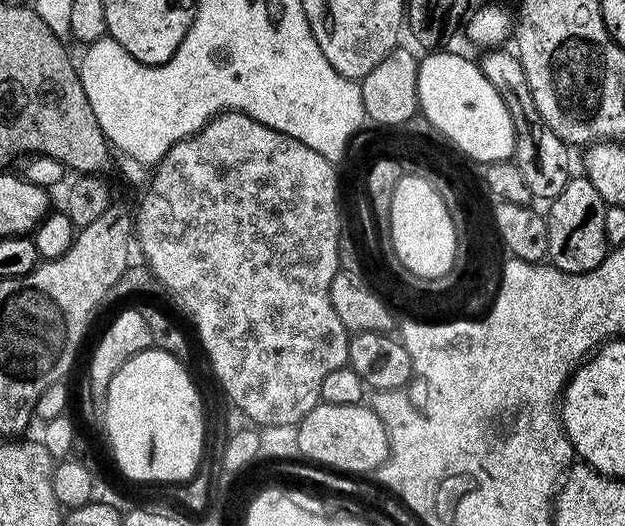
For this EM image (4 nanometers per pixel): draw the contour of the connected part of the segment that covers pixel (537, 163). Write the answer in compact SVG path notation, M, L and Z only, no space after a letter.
M507 49L484 50L482 52L483 59L480 58L478 60L479 68L485 73L485 77L493 85L493 89L497 89L501 101L505 101L505 105L509 109L511 120L515 126L515 154L513 161L517 165L517 169L521 169L525 185L529 185L529 193L532 200L544 199L544 201L550 201L557 198L561 193L561 189L565 189L565 185L569 185L569 181L573 177L570 155L572 152L569 150L568 144L563 143L561 137L557 137L557 133L553 133L553 129L549 129L549 125L545 125L541 113L537 113L537 105L533 101L533 93L529 89L529 81L525 77L525 69L521 69L521 61L518 54L508 51Z

